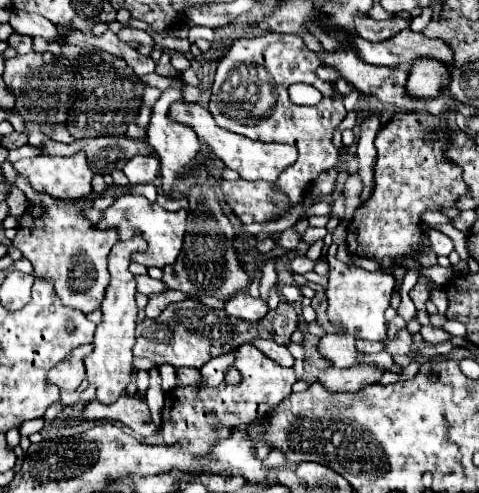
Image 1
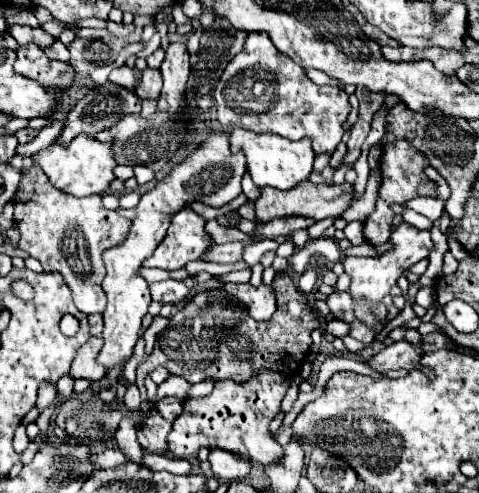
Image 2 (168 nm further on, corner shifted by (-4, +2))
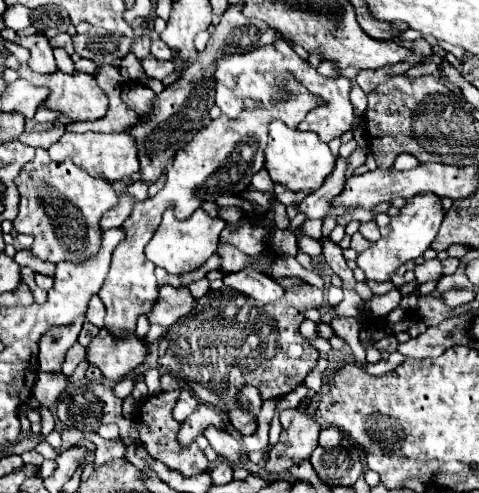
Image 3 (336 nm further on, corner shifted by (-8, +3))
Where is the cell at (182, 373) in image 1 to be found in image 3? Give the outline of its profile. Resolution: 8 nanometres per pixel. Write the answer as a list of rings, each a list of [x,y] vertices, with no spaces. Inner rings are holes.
[[[172,390],[172,392],[160,392],[156,396],[148,396],[142,406],[140,406],[140,420],[138,420],[138,428],[140,428],[140,440],[144,444],[144,448],[148,450],[148,454],[160,462],[164,462],[166,466],[182,472],[184,476],[192,476],[192,474],[200,474],[208,468],[208,460],[206,456],[200,452],[200,448],[196,444],[188,446],[188,448],[180,448],[176,444],[176,428],[180,428],[180,424],[170,416],[172,408],[178,400],[180,390]]]

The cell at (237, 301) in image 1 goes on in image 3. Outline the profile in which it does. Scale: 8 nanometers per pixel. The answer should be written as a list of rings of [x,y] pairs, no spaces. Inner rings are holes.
[[[252,268],[226,274],[224,284],[262,304],[272,304],[284,296],[284,288],[278,282],[274,282],[270,276],[264,276],[262,272],[256,272]]]

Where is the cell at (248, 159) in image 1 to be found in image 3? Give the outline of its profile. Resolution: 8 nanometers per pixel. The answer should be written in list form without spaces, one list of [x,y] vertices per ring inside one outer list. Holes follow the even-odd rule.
[[[276,120],[270,124],[270,142],[266,146],[266,172],[272,182],[286,186],[288,190],[314,192],[322,186],[324,178],[334,170],[336,158],[332,156],[328,144],[320,142],[314,132],[298,132],[288,128],[284,122]]]

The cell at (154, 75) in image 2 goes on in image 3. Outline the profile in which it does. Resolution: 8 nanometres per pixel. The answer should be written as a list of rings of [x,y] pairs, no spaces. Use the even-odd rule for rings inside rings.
[[[146,56],[142,60],[142,68],[148,76],[158,78],[158,80],[164,80],[170,72],[174,72],[174,64],[170,60],[156,60],[152,56]]]

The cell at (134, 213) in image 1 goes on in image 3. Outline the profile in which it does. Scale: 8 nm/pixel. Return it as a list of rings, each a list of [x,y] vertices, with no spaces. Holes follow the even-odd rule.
[[[171,203],[163,213],[160,228],[146,246],[146,258],[172,274],[184,274],[196,270],[216,252],[218,236],[224,230],[224,226],[226,222],[222,218],[212,218],[204,210],[196,210],[186,220],[178,220],[174,216],[174,206]]]

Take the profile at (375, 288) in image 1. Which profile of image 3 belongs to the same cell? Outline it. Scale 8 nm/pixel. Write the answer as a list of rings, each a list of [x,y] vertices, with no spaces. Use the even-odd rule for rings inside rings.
[[[420,194],[420,196],[416,196],[416,200],[406,202],[406,206],[400,210],[400,214],[396,218],[392,218],[390,234],[386,238],[380,238],[378,242],[374,242],[368,250],[364,250],[356,258],[356,264],[366,274],[366,282],[386,282],[392,278],[392,274],[396,274],[396,270],[402,264],[422,256],[430,248],[430,244],[442,224],[442,218],[444,218],[444,210],[442,210],[438,196]]]

